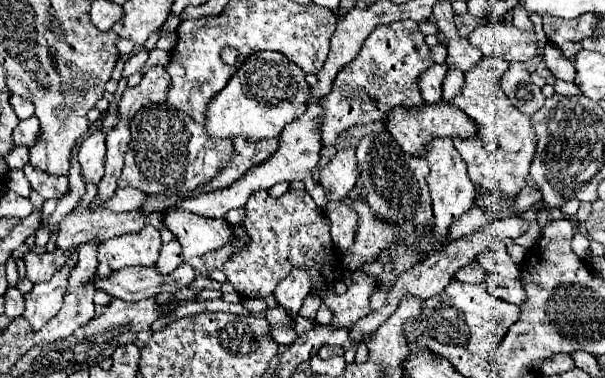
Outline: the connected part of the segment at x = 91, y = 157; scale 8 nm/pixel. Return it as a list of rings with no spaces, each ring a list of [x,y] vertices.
[[[96,132],[90,138],[86,138],[78,152],[78,162],[82,166],[82,176],[88,182],[98,184],[104,174],[104,162],[106,162],[106,144],[104,134]]]

